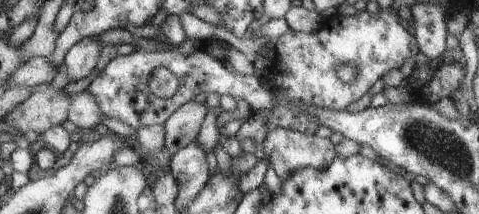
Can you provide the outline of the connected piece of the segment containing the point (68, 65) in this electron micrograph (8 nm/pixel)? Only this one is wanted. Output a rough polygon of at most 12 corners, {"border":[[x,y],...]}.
{"border":[[92,36],[70,47],[63,60],[69,82],[86,77],[103,44]]}

